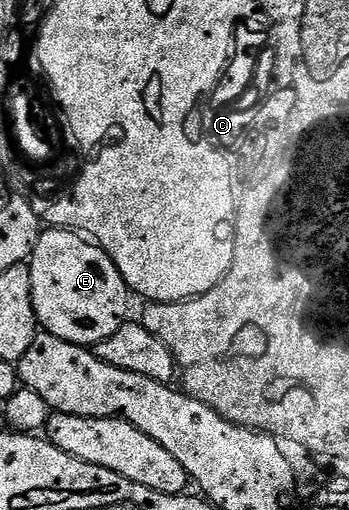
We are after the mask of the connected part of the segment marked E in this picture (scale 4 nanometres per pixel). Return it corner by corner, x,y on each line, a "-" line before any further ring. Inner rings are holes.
45,228
36,241
28,270
36,320
43,332
75,345
94,347
125,324
128,284
107,251
87,236
71,229

